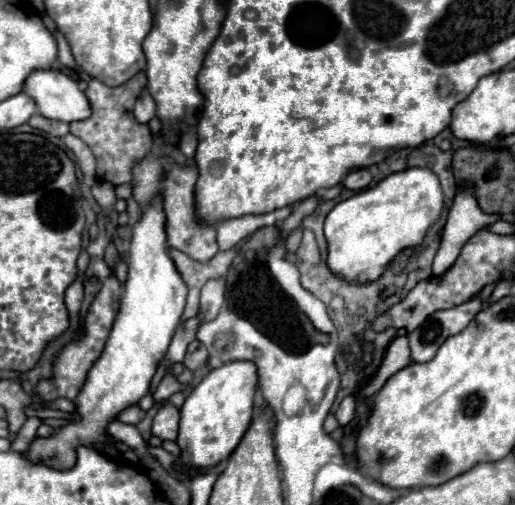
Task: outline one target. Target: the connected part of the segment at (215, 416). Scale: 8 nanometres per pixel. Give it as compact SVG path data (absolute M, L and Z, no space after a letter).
M249 360L227 362L215 370L211 370L187 396L181 408L179 422L179 438L177 444L181 448L181 460L177 464L179 470L201 472L217 466L223 458L227 458L243 434L247 432L257 392L257 366Z

